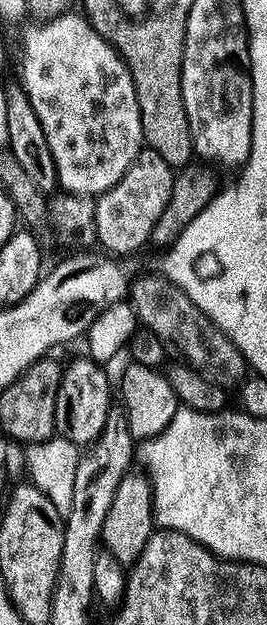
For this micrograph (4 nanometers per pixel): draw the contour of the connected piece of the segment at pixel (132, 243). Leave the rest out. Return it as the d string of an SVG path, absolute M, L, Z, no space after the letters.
M144 147L124 177L95 202L97 242L116 257L128 255L146 245L171 196L174 177L174 169L156 151Z

